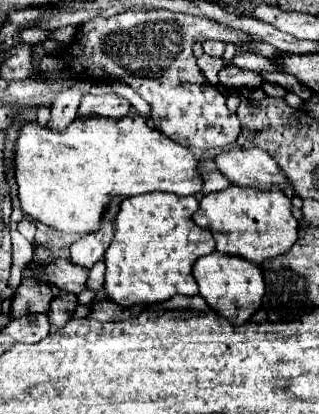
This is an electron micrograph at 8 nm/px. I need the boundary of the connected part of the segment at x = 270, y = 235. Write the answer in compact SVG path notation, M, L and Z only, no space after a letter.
M235 185L205 195L199 201L199 209L193 213L193 221L199 227L211 227L219 253L241 257L255 265L287 253L287 249L291 249L291 245L297 241L299 225L291 213L291 199L279 189L257 191Z

